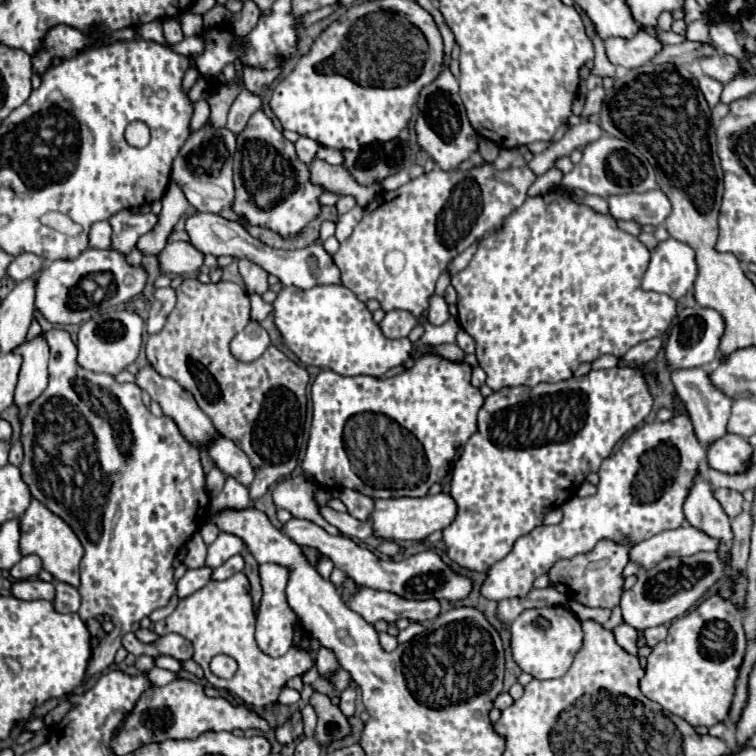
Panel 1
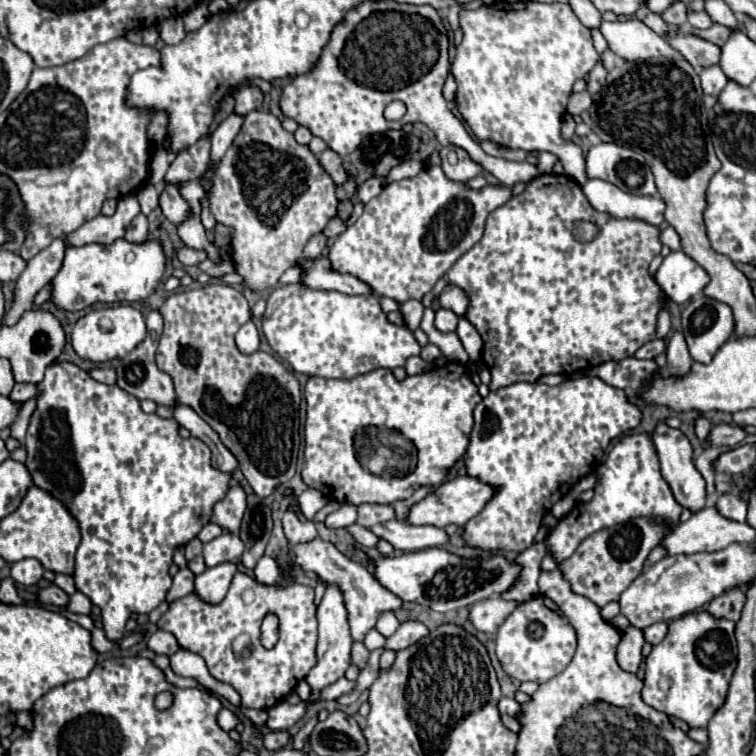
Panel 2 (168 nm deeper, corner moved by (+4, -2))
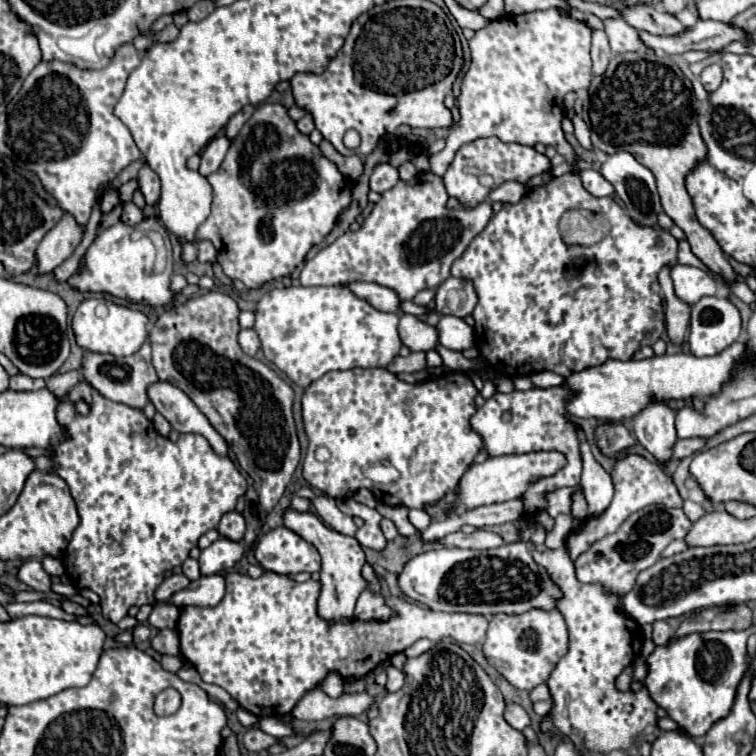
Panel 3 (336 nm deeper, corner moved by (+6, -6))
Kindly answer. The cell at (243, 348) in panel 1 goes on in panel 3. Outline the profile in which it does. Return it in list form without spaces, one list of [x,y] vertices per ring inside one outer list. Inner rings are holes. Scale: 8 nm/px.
[[[252,328],[240,330],[240,334],[238,334],[238,344],[240,344],[240,348],[242,348],[248,356],[254,356],[254,354],[258,352],[258,348],[260,348],[260,340],[258,340],[256,330],[252,330]]]

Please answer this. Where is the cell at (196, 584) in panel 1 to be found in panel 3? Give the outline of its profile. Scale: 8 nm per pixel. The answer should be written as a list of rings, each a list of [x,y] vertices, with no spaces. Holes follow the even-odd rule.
[[[174,574],[174,576],[168,576],[156,590],[156,600],[168,600],[174,592],[180,592],[182,588],[186,588],[190,584],[190,580],[184,576],[184,574]]]

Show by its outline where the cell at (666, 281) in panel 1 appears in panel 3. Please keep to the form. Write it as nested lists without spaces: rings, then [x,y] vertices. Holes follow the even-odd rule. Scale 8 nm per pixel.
[[[674,264],[670,270],[670,278],[676,296],[686,304],[696,304],[700,298],[716,294],[716,280],[700,268]]]

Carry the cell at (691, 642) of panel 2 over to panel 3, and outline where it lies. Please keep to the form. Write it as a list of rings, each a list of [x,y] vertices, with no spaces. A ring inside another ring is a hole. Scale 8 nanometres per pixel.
[[[752,630],[694,632],[682,636],[682,640],[672,638],[666,646],[656,646],[656,650],[646,658],[646,688],[650,698],[692,738],[702,738],[714,722],[730,712],[736,686],[750,666],[750,656],[746,652],[746,640],[750,634]]]

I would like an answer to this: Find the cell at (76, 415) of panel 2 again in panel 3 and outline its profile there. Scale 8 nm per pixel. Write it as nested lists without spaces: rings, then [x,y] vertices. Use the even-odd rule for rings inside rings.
[[[84,380],[82,382],[78,382],[68,394],[66,394],[66,404],[62,404],[62,408],[58,408],[58,420],[62,420],[62,424],[66,424],[66,428],[70,428],[70,440],[62,440],[62,444],[54,444],[54,448],[48,448],[50,450],[50,458],[54,460],[54,464],[56,464],[56,474],[68,484],[68,488],[70,488],[70,492],[72,492],[72,498],[74,498],[74,502],[76,502],[76,508],[78,508],[78,514],[80,514],[80,526],[74,530],[74,534],[72,534],[72,540],[70,540],[70,544],[68,544],[68,548],[66,548],[66,554],[64,554],[64,564],[66,564],[66,572],[68,572],[68,576],[72,578],[70,582],[74,582],[76,584],[76,588],[88,588],[88,590],[92,590],[92,592],[96,592],[98,596],[100,596],[100,608],[102,608],[102,616],[104,618],[108,618],[110,622],[114,622],[114,624],[118,624],[126,614],[128,614],[128,610],[132,608],[132,606],[144,606],[144,604],[154,604],[154,592],[156,592],[156,588],[158,588],[158,584],[162,584],[162,580],[164,580],[164,574],[168,572],[168,570],[172,570],[174,566],[180,566],[186,558],[188,558],[188,552],[198,544],[198,538],[204,534],[204,532],[208,532],[210,528],[216,528],[218,526],[218,522],[220,522],[220,518],[222,518],[222,514],[226,514],[226,512],[230,512],[230,510],[234,510],[236,508],[236,500],[238,500],[238,496],[242,496],[244,492],[246,492],[246,480],[244,480],[244,476],[236,470],[236,466],[232,464],[232,460],[230,458],[220,458],[212,448],[210,448],[210,444],[208,444],[208,440],[204,438],[204,436],[198,436],[198,434],[194,434],[194,436],[181,436],[182,434],[190,434],[190,433],[181,433],[179,439],[175,442],[172,442],[169,438],[160,436],[158,432],[156,432],[156,428],[152,426],[152,422],[144,416],[144,412],[142,410],[136,410],[136,408],[130,408],[130,406],[126,406],[126,404],[118,404],[118,402],[112,402],[112,400],[106,400],[104,396],[98,396],[98,392],[94,392],[94,388],[90,388],[90,384],[86,384]],[[78,396],[86,396],[86,400],[90,400],[90,416],[78,416],[78,412],[74,412],[74,408],[70,408],[70,400],[78,400]]]

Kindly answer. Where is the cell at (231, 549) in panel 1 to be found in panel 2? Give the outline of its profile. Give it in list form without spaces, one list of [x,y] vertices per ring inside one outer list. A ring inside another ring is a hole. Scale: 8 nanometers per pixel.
[[[224,532],[220,534],[216,540],[204,544],[204,562],[208,568],[218,566],[222,562],[236,562],[244,552],[244,542],[240,540],[240,536]]]

